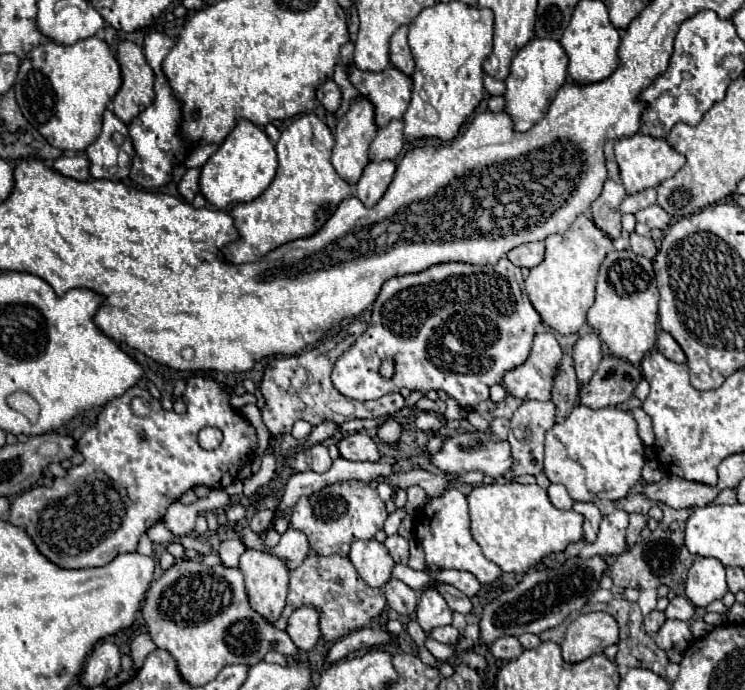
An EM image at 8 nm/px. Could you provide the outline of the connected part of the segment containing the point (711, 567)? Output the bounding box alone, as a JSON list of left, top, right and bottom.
[686,557,728,607]

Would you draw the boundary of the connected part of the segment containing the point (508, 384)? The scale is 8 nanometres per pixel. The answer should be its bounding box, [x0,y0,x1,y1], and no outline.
[502,333,562,399]

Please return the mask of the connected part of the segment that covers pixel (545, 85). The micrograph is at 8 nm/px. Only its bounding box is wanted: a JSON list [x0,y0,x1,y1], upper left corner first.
[504,39,568,133]

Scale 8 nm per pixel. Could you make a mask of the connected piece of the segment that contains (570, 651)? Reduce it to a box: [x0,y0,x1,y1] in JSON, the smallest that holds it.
[560,613,618,663]

